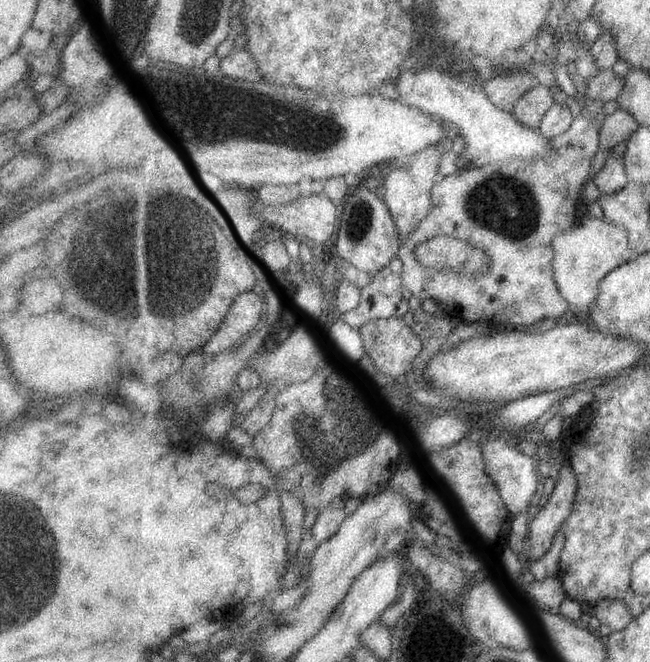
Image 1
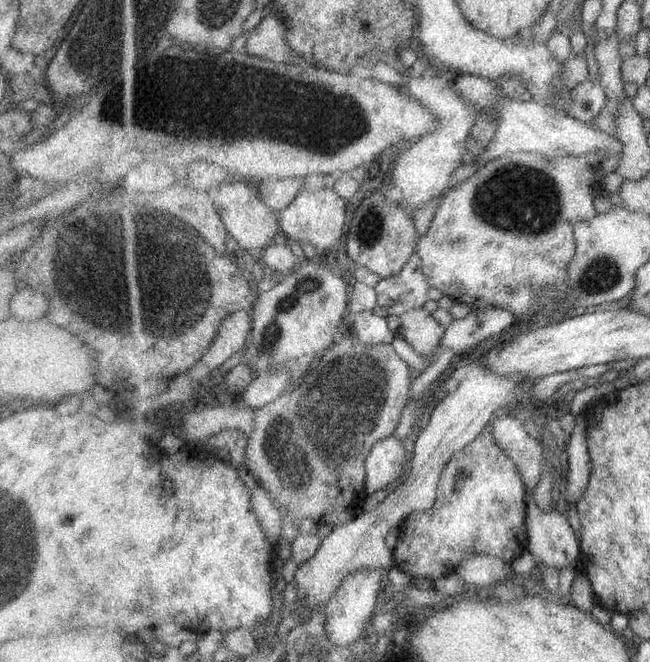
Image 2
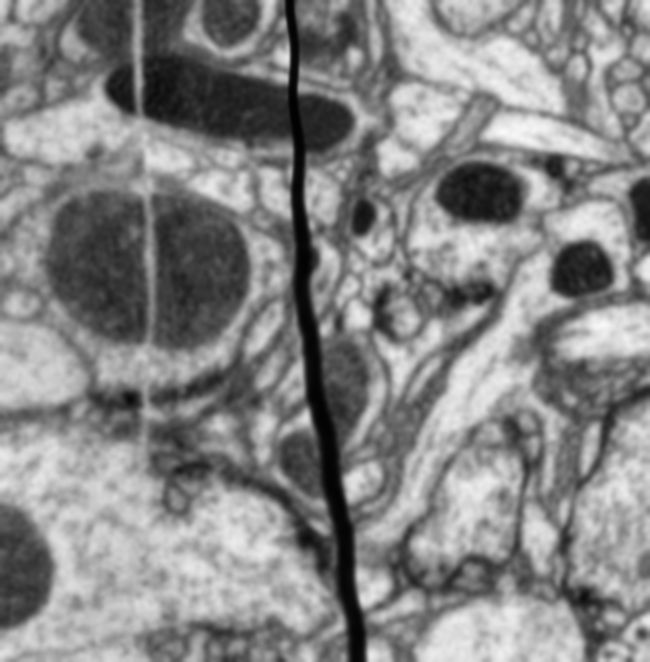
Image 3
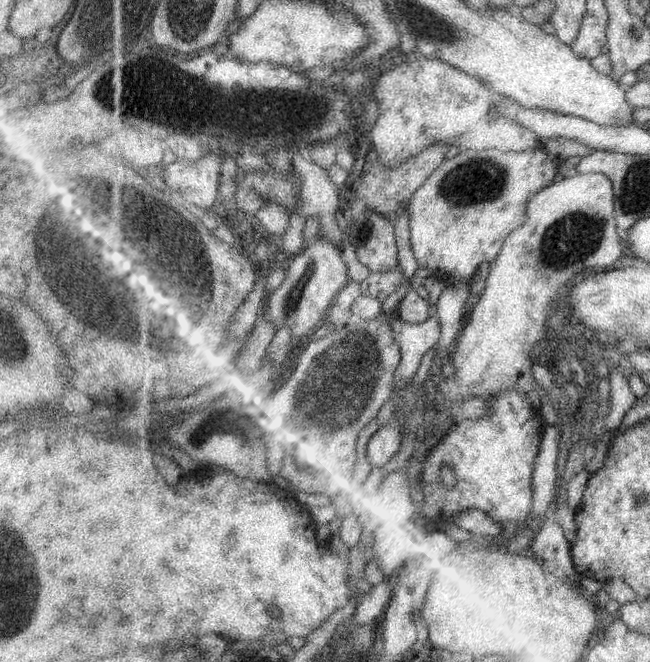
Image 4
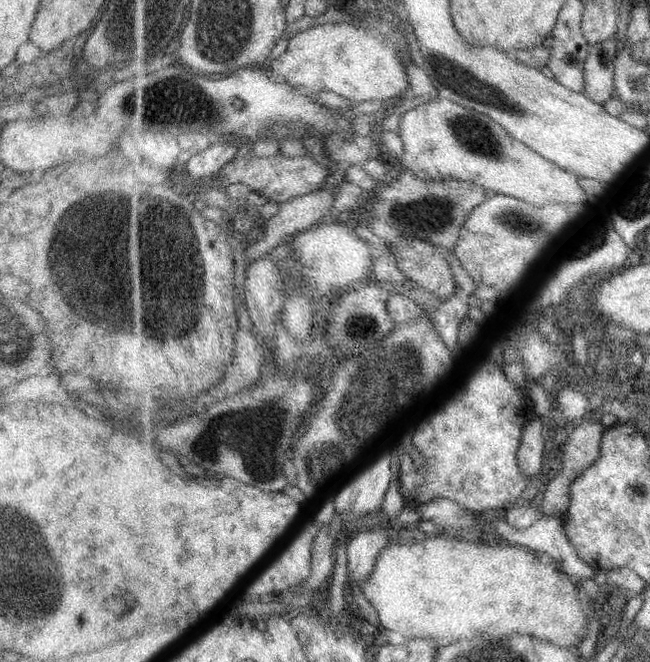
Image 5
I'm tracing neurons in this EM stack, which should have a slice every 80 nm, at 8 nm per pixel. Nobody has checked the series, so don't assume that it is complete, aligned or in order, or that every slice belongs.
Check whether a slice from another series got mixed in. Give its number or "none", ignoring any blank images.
none

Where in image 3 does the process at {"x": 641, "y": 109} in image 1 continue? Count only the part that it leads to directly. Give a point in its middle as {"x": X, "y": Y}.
{"x": 649, "y": 50}

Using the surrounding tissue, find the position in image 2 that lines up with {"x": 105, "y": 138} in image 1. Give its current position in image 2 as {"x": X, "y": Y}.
{"x": 87, "y": 159}

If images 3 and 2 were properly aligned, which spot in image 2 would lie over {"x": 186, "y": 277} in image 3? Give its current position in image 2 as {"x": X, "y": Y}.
{"x": 160, "y": 285}

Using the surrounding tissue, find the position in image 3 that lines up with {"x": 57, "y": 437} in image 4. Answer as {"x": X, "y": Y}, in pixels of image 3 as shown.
{"x": 58, "y": 430}

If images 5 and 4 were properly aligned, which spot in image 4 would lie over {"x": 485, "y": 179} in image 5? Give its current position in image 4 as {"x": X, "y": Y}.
{"x": 448, "y": 140}

